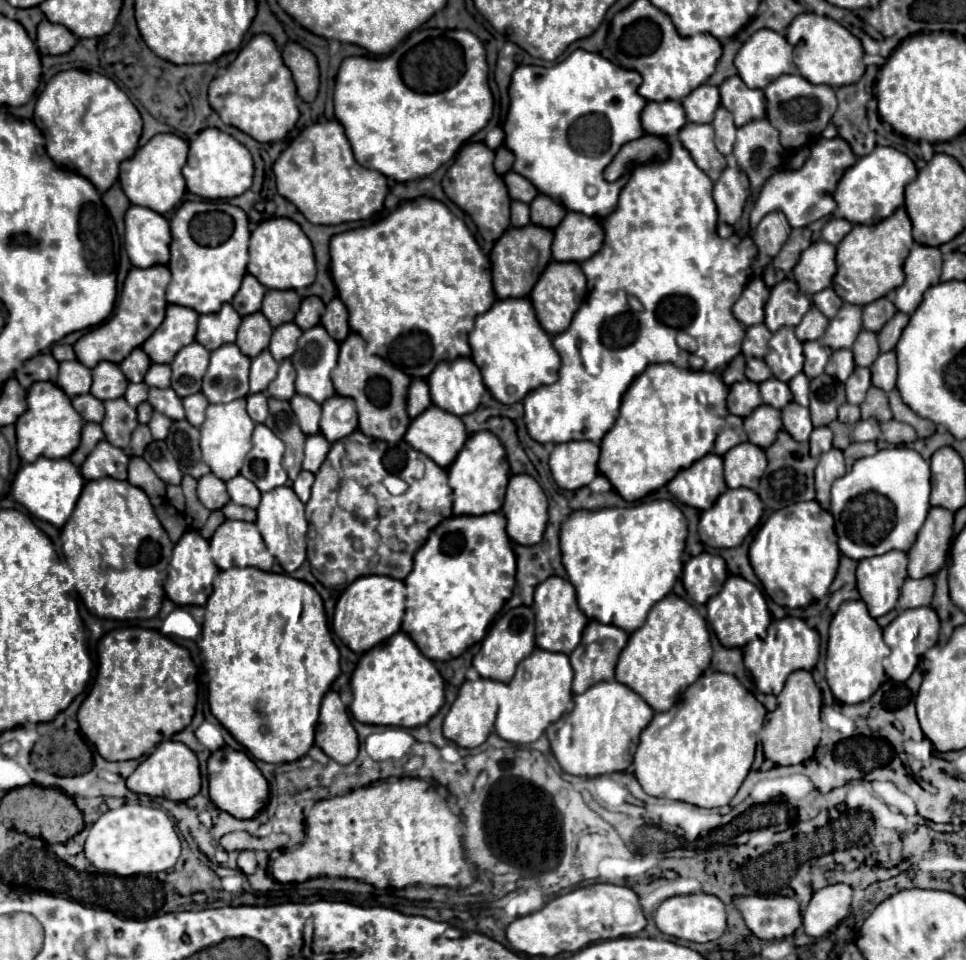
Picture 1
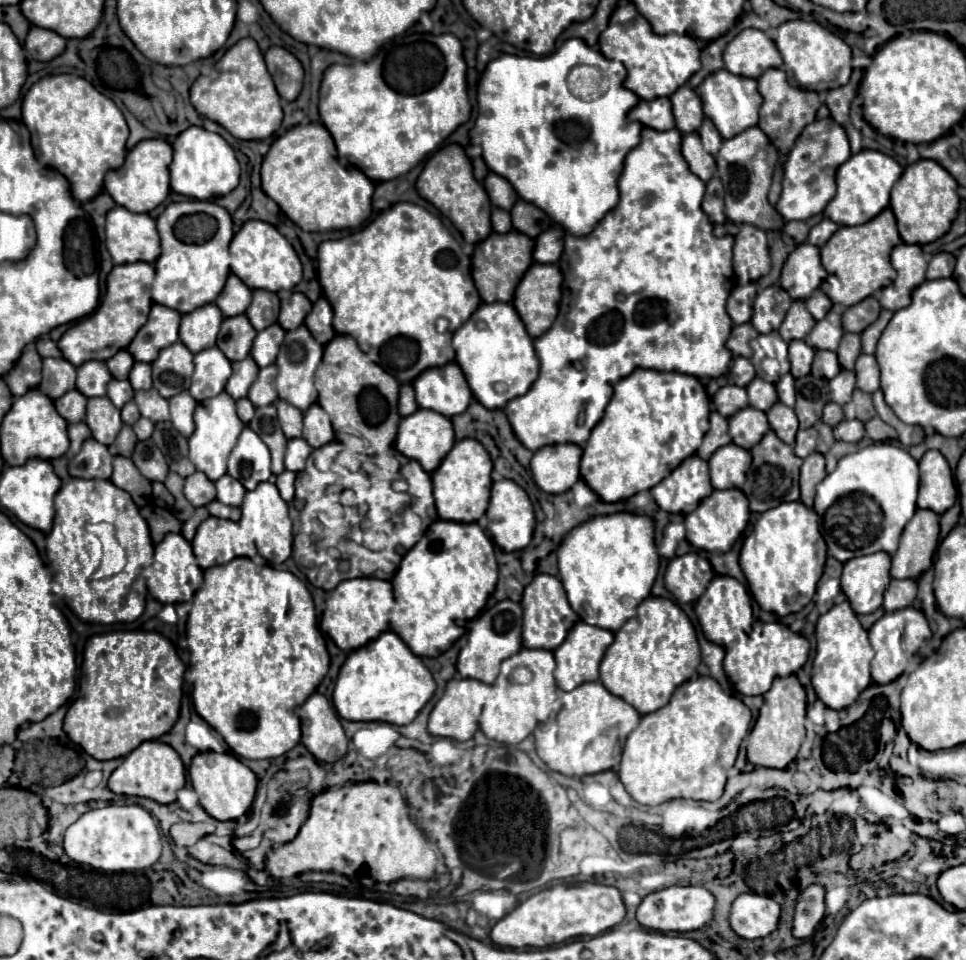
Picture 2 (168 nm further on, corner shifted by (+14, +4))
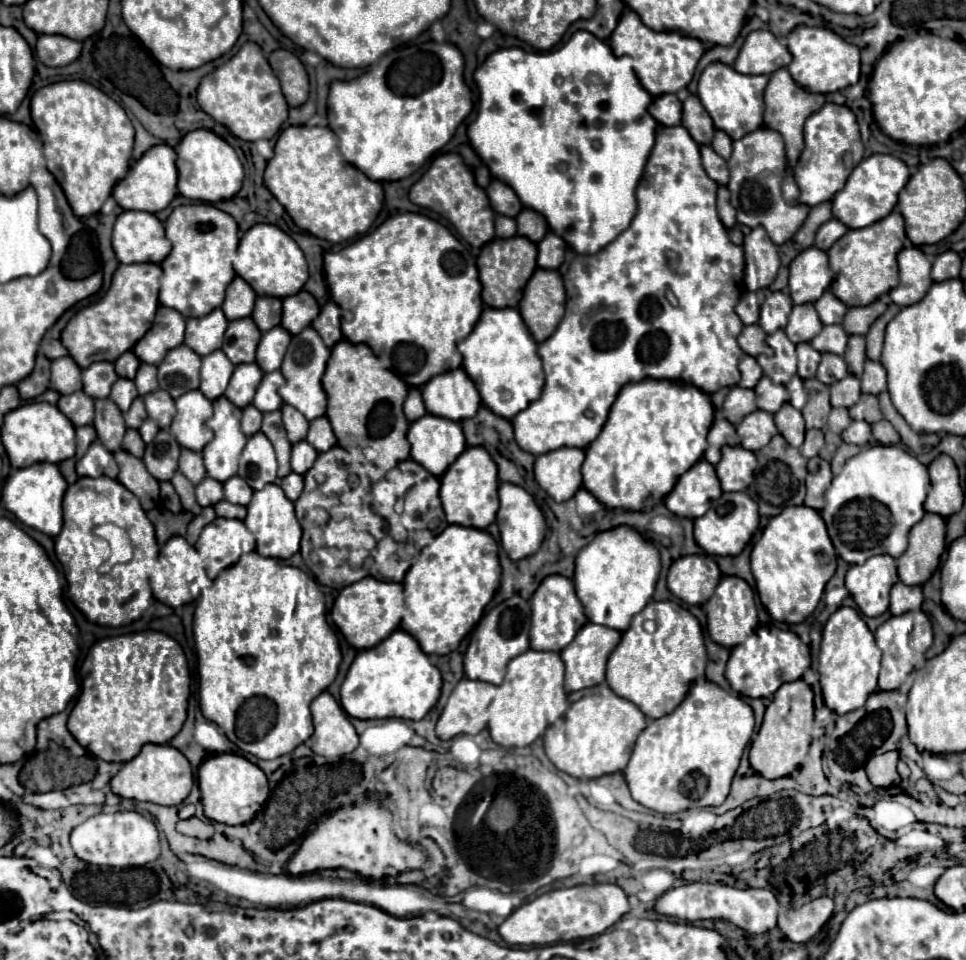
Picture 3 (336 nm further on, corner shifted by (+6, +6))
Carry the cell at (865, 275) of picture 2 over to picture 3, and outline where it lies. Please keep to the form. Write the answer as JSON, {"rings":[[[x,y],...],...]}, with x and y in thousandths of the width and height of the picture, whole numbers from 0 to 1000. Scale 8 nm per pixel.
{"rings":[[[923,220],[919,226],[915,226],[915,228],[911,228],[911,230],[907,230],[907,232],[903,232],[903,234],[899,234],[899,236],[892,236],[892,239],[880,239],[872,249],[867,249],[865,253],[863,253],[863,257],[859,257],[857,259],[857,268],[859,268],[859,280],[863,282],[863,284],[870,284],[870,289],[865,289],[863,291],[863,295],[859,297],[859,303],[872,314],[872,316],[876,316],[878,320],[886,320],[886,318],[896,318],[896,316],[903,316],[905,311],[909,311],[911,307],[915,307],[915,305],[919,305],[921,301],[925,301],[928,297],[930,297],[930,274],[928,274],[928,266],[930,266],[930,261],[935,259],[936,257],[940,257],[940,255],[944,255],[947,257],[952,257],[955,255],[946,255],[942,249],[940,249],[940,245],[938,245],[938,230],[934,228],[934,224],[932,224],[932,220]]]}

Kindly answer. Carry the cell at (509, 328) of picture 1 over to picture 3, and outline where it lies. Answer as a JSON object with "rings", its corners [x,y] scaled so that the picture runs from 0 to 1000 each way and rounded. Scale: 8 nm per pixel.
{"rings":[[[503,320],[491,345],[478,357],[474,357],[474,366],[480,372],[478,384],[487,391],[487,395],[491,395],[499,420],[513,432],[530,436],[536,428],[545,426],[553,416],[557,416],[563,399],[561,374],[557,372],[555,355],[540,334],[536,322]]]}

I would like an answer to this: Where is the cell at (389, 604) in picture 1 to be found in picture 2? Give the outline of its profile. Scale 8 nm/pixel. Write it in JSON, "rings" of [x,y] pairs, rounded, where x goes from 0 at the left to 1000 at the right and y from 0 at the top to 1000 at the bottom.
{"rings":[[[373,601],[354,605],[337,624],[336,634],[331,643],[331,653],[335,655],[354,678],[366,678],[387,664],[404,655],[404,639],[410,630],[406,603],[395,604],[389,601]]]}

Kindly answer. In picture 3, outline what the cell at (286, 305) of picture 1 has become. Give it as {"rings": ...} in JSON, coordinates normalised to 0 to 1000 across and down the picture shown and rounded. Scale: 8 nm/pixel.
{"rings":[[[269,307],[265,311],[263,324],[261,324],[261,332],[263,332],[263,336],[267,336],[267,343],[271,347],[280,345],[282,341],[290,339],[290,332],[292,332],[292,314],[288,309]]]}

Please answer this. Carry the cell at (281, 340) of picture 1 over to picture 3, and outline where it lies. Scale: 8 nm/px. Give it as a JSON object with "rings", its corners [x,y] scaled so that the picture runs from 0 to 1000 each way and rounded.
{"rings":[[[290,339],[271,349],[265,366],[265,378],[271,382],[273,389],[290,384],[298,357],[300,357],[300,347]]]}

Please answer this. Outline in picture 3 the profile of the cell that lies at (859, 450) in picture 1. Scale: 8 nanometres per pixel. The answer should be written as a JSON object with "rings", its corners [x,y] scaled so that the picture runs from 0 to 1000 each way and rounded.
{"rings":[[[872,461],[872,464],[867,466],[867,470],[865,470],[863,478],[861,478],[861,493],[863,493],[863,495],[867,495],[867,491],[874,486],[874,482],[876,482],[880,476],[888,474],[888,472],[890,472],[890,466],[888,466],[888,464]]]}

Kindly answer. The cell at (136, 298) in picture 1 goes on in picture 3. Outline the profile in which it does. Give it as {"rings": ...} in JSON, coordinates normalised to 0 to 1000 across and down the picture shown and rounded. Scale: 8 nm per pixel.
{"rings":[[[139,274],[124,276],[118,284],[116,297],[106,311],[81,324],[68,343],[64,345],[64,359],[70,364],[72,372],[89,384],[99,376],[120,376],[122,370],[135,366],[143,353],[157,341],[164,322],[164,291],[168,286],[161,274]]]}

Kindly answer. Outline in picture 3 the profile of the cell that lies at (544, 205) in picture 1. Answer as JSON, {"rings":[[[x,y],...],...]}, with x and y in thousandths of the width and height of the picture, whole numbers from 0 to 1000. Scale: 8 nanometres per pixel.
{"rings":[[[540,218],[534,226],[534,232],[536,232],[536,245],[547,247],[553,253],[557,253],[567,243],[567,230],[563,228],[561,222],[553,218]]]}

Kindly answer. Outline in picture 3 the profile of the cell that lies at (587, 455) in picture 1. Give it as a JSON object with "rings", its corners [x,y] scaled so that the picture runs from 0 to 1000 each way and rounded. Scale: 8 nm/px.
{"rings":[[[580,466],[565,474],[557,474],[553,482],[553,497],[573,522],[588,522],[602,507],[600,489],[605,476],[605,470],[596,466]]]}

